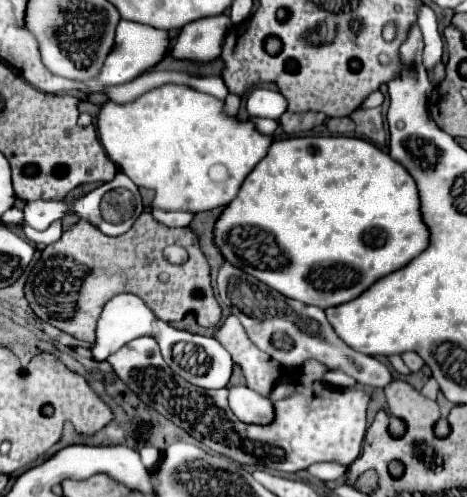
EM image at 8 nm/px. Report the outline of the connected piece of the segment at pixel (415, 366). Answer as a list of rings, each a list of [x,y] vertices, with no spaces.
[[[402,353],[402,359],[404,359],[404,363],[408,365],[408,369],[412,371],[412,373],[418,373],[426,363],[422,361],[422,357],[420,355],[416,355],[416,353]]]

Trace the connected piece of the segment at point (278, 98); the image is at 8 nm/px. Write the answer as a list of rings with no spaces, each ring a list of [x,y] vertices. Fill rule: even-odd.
[[[256,87],[248,95],[248,113],[250,117],[268,117],[280,119],[280,115],[288,109],[288,101],[282,93],[272,89]]]

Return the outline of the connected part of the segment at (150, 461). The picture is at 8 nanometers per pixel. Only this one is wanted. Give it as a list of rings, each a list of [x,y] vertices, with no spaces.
[[[142,447],[142,449],[140,449],[140,457],[142,457],[144,467],[154,469],[156,463],[158,463],[158,459],[160,459],[160,451],[154,449],[154,447]]]

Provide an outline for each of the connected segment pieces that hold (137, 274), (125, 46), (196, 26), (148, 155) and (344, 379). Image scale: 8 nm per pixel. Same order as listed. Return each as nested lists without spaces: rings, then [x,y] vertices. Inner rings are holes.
[[[142,213],[136,219],[136,223],[132,225],[132,229],[118,237],[108,237],[108,235],[100,233],[92,223],[80,219],[68,231],[64,231],[56,243],[48,245],[40,253],[38,263],[30,271],[26,285],[24,285],[24,295],[28,299],[28,305],[36,313],[36,317],[40,317],[42,321],[48,321],[50,325],[58,327],[60,331],[64,331],[72,337],[76,337],[80,341],[88,341],[88,343],[94,341],[94,327],[96,327],[96,319],[102,311],[102,305],[112,295],[124,293],[124,291],[134,293],[140,299],[144,299],[146,305],[154,311],[154,315],[168,323],[180,321],[186,313],[192,313],[192,315],[196,315],[196,319],[202,327],[212,329],[222,317],[220,305],[214,297],[212,283],[210,283],[210,267],[198,247],[196,235],[188,227],[170,229],[166,225],[158,225],[150,213]],[[168,245],[184,247],[188,251],[188,263],[170,265],[162,255],[162,249]],[[56,255],[70,257],[76,263],[82,263],[90,269],[86,279],[80,285],[74,315],[68,321],[62,319],[64,317],[62,311],[54,311],[56,293],[52,293],[54,279],[50,275],[54,275],[52,263],[54,263]],[[160,276],[164,276],[168,280],[163,282]]]
[[[120,19],[116,31],[118,31],[118,37],[116,37],[118,41],[114,43],[114,49],[110,51],[110,55],[106,57],[100,77],[96,77],[92,83],[86,83],[94,93],[100,93],[106,85],[122,85],[122,83],[128,83],[136,77],[140,77],[142,73],[156,67],[168,53],[170,37],[168,37],[168,31],[164,31],[164,29],[156,29],[156,27],[144,25],[144,23]]]
[[[214,15],[196,19],[182,27],[172,55],[176,59],[190,59],[190,61],[212,61],[220,55],[220,47],[228,27],[232,25],[228,15]]]
[[[174,83],[150,89],[138,99],[124,105],[106,101],[98,113],[96,127],[100,143],[114,165],[122,173],[126,173],[138,187],[156,191],[150,207],[162,211],[200,213],[216,207],[226,207],[236,197],[246,175],[262,157],[266,157],[266,151],[272,145],[272,135],[256,131],[252,121],[238,121],[236,117],[230,117],[224,111],[224,101],[208,93],[200,93],[192,87]]]
[[[329,370],[324,375],[324,383],[336,387],[336,389],[350,389],[356,385],[356,381],[352,377],[348,377],[346,373],[342,373],[340,370]]]

